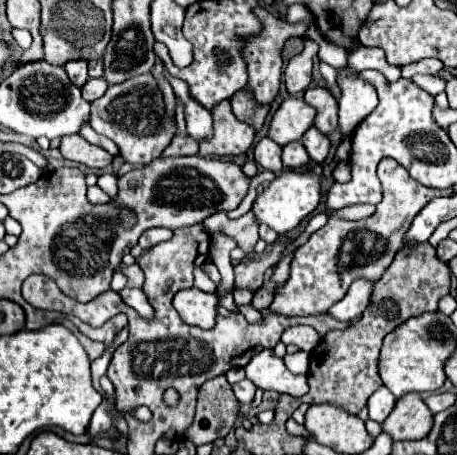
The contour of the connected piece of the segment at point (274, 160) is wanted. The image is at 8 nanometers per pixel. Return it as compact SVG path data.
M261 138L255 144L255 162L259 164L259 168L263 170L271 170L275 174L279 174L283 170L283 162L281 162L281 146L275 144L269 138Z

